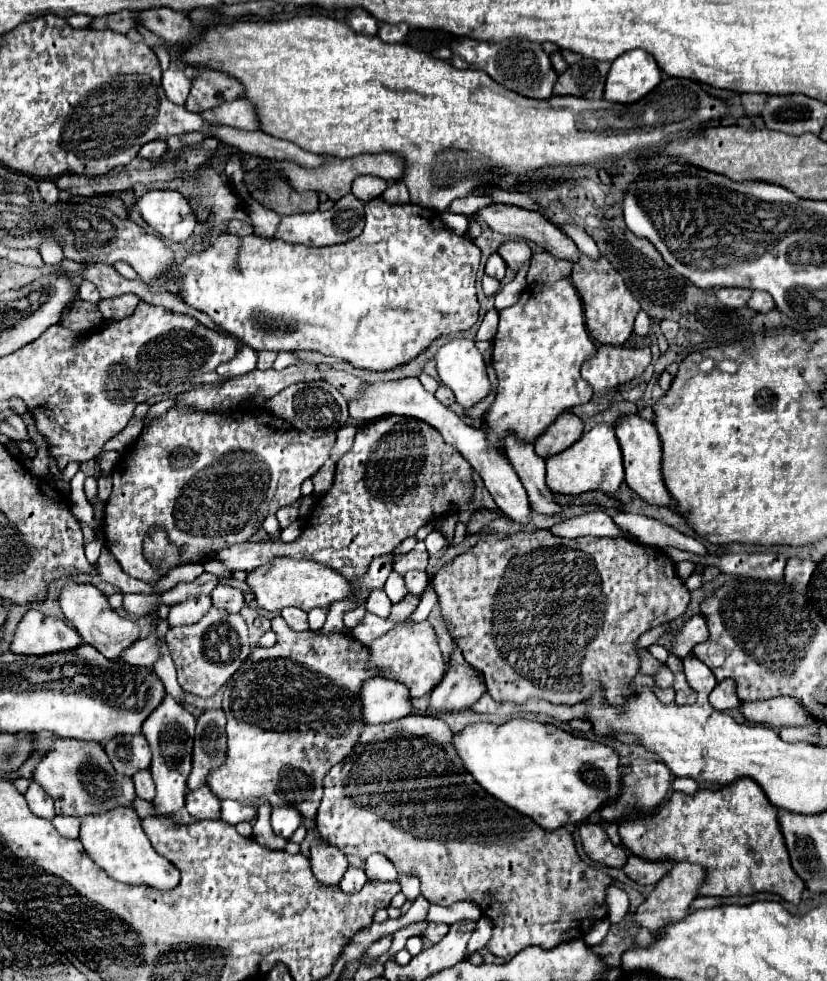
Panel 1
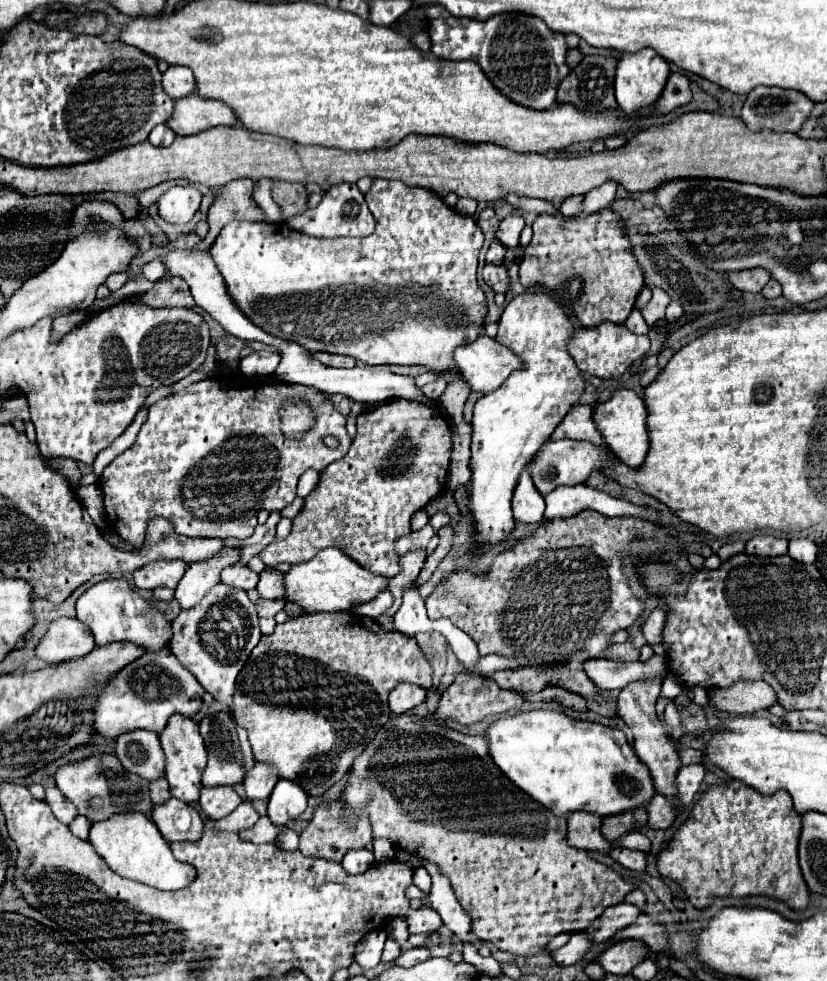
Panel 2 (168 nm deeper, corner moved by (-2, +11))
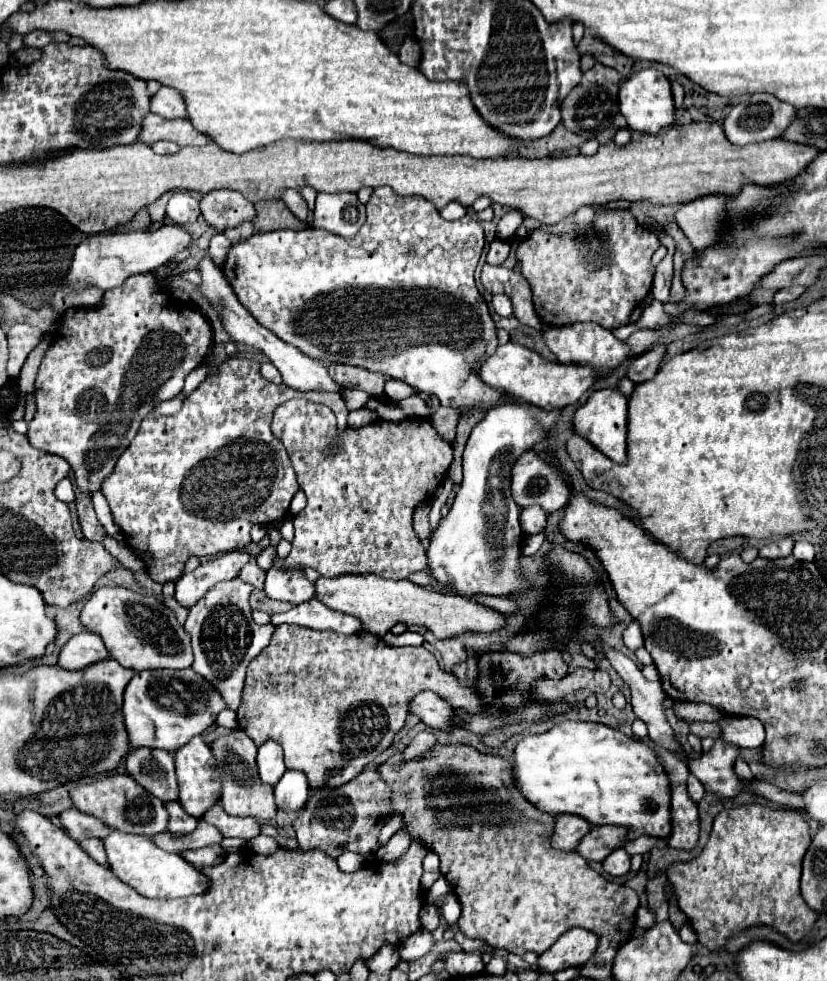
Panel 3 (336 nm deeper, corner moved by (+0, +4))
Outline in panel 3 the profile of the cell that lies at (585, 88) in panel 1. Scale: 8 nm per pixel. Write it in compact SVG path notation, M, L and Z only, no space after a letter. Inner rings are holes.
M595 63L587 73L583 73L581 83L573 87L573 91L561 103L563 125L581 137L595 139L603 129L607 129L613 123L615 115L619 113L619 103L617 103L619 83L621 83L621 75L615 69Z

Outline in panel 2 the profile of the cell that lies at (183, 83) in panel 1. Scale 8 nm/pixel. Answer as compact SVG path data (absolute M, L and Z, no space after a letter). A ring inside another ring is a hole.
M169 66L163 74L163 90L173 100L179 100L183 96L191 96L195 92L195 78L193 72L185 66Z

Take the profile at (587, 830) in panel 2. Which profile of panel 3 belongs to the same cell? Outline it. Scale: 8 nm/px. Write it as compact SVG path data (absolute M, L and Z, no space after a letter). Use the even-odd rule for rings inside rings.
M559 815L555 821L553 847L559 851L575 851L581 839L591 831L591 825L577 815Z

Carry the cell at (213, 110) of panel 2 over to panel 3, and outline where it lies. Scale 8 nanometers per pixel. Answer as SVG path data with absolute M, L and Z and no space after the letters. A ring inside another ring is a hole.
M149 113L141 127L141 141L151 145L159 139L179 143L179 147L211 143L211 137L197 131L187 117L185 119L161 119L159 115Z

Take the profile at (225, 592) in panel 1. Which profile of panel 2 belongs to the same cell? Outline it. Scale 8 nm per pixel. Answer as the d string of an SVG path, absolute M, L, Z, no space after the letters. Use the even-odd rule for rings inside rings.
M235 564L231 568L227 568L221 574L221 582L233 586L233 588L241 588L241 590L251 590L257 586L259 582L259 574L253 572L247 564Z

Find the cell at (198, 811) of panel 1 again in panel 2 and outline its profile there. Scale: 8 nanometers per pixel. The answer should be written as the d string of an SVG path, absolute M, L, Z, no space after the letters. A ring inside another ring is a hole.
M203 788L199 798L201 810L213 820L229 816L241 802L241 796L233 788Z

